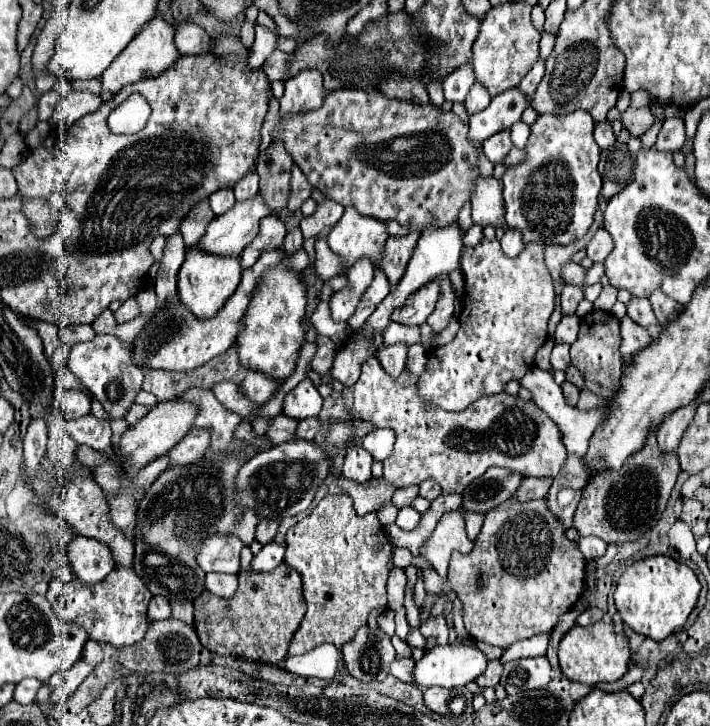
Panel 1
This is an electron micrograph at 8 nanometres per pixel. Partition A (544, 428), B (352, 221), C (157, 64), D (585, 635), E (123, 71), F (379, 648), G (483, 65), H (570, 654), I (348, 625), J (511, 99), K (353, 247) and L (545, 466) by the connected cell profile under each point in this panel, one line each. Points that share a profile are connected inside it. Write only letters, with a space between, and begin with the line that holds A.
A L
B K
C E
D H
F
G
I
J

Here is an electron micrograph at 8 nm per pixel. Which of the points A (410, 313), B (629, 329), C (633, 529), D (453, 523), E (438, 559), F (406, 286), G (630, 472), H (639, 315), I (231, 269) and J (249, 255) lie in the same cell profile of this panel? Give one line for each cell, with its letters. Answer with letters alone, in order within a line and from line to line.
A
B
C G
D E
F
H
I
J

